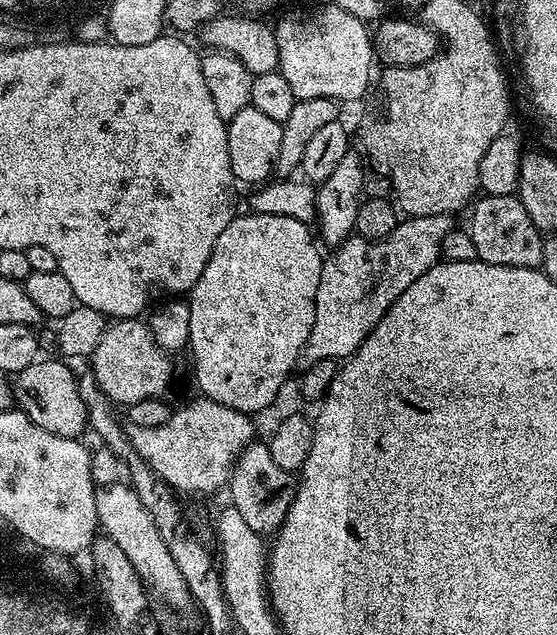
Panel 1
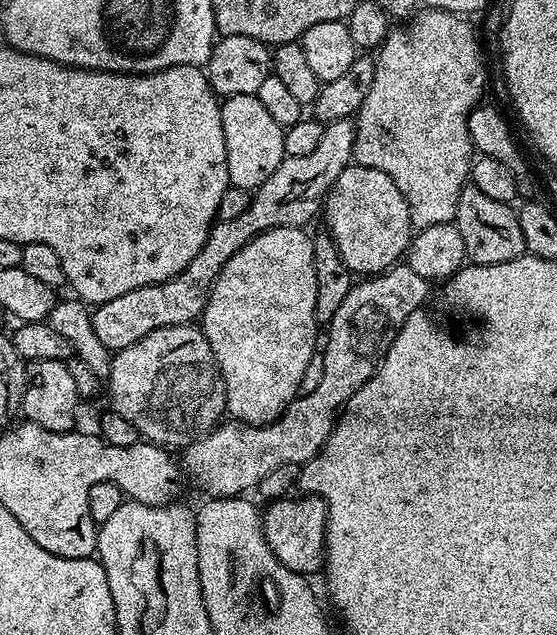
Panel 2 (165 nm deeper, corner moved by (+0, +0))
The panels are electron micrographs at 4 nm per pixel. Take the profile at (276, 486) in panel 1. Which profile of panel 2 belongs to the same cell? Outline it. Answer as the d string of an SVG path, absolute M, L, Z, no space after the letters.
M319 494L313 495L311 498L300 498L304 500L292 500L293 498L281 498L271 501L262 512L262 527L264 529L264 537L270 546L270 550L274 554L274 558L278 558L278 562L282 562L282 566L288 567L298 574L311 577L311 572L319 573L324 567L324 528L328 525L328 507Z

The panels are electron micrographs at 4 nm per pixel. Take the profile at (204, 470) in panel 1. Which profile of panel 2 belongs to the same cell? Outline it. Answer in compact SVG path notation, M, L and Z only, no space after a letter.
M401 262L386 272L369 276L353 283L350 294L342 306L338 306L338 314L334 314L331 324L327 325L328 341L323 341L322 378L318 382L314 394L297 395L292 404L274 422L269 424L242 424L239 422L217 423L211 432L192 441L178 456L178 464L183 475L192 479L196 488L201 488L208 498L218 496L244 496L248 491L259 489L262 478L270 474L270 470L278 470L278 466L295 464L303 466L315 461L316 455L330 438L332 428L336 425L336 417L340 415L348 399L360 389L376 372L377 366L384 361L386 350L394 342L396 331L406 322L411 312L421 309L424 299L428 296L429 281L414 274L407 263Z

